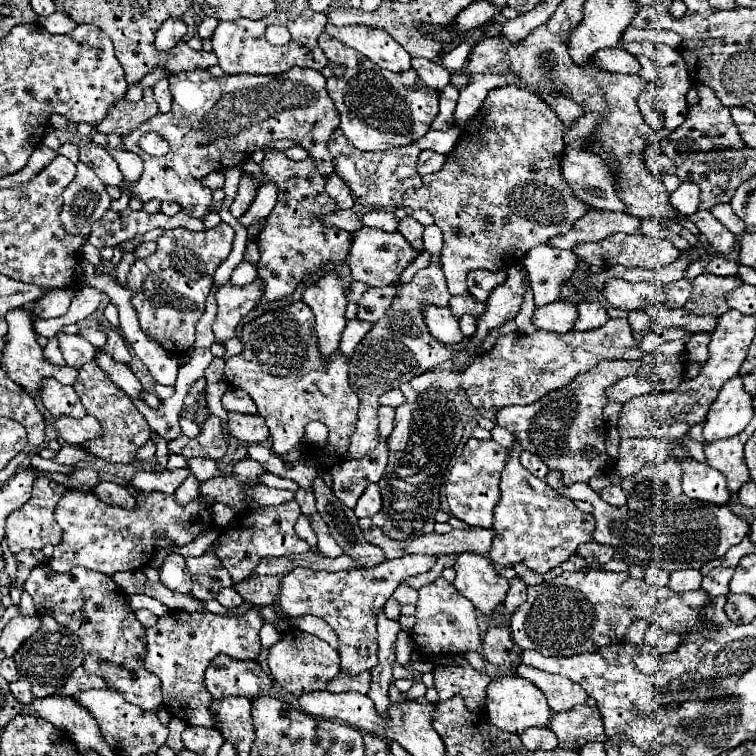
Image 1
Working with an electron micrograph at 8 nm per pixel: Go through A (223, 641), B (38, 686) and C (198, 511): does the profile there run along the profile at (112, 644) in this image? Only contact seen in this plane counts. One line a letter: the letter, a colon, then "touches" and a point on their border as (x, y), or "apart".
A: touches (150, 670)
B: touches (70, 632)
C: touches (76, 566)

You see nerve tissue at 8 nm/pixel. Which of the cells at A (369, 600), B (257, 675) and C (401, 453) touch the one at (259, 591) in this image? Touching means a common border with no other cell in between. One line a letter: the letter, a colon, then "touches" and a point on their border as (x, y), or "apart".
A: touches (279, 589)
B: apart
C: apart

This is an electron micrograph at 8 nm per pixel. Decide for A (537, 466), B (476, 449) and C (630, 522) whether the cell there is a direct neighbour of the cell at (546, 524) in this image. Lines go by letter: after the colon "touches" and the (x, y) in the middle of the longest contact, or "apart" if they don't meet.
A: touches (527, 469)
B: touches (499, 488)
C: touches (557, 490)

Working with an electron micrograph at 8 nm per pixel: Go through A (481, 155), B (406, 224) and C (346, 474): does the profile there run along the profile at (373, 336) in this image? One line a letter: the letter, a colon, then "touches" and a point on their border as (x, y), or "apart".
A: touches (439, 260)
B: touches (421, 238)
C: touches (362, 456)

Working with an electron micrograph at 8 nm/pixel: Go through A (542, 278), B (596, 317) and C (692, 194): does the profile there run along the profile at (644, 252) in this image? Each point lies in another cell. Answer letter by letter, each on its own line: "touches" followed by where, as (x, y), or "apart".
A: touches (574, 254)
B: apart
C: apart

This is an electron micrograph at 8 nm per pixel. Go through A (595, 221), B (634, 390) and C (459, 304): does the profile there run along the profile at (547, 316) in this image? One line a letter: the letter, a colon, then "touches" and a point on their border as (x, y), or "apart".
A: apart
B: apart
C: apart

